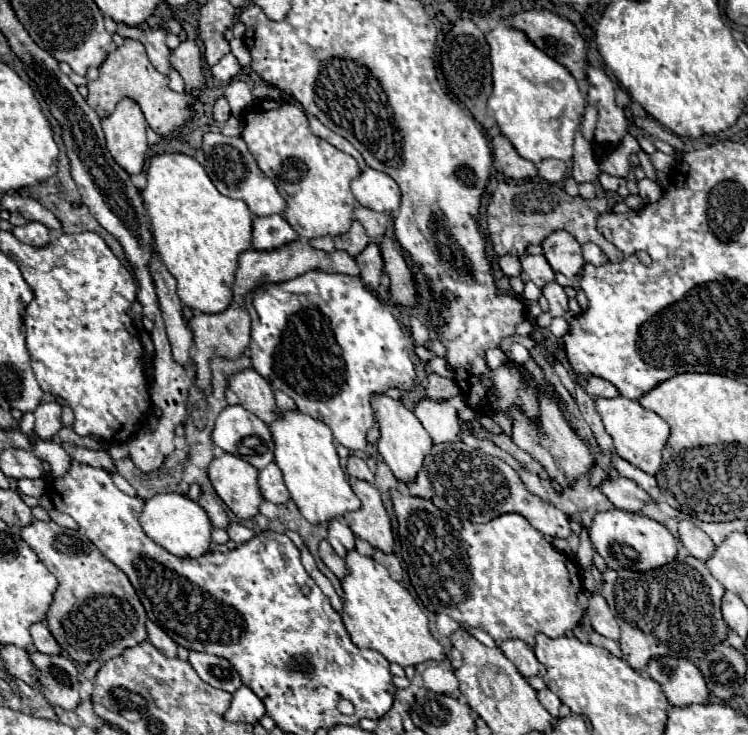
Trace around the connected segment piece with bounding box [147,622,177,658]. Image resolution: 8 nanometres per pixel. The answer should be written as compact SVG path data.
M147 622L147 640L167 658L175 658L177 656L177 644L153 622Z

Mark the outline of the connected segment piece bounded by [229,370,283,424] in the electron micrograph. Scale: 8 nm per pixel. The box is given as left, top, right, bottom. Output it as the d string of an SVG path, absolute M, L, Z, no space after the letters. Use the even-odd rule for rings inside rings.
M243 370L231 376L229 388L239 396L241 406L253 412L255 416L259 416L263 422L271 424L283 416L275 404L271 384L263 376L259 376L255 370Z

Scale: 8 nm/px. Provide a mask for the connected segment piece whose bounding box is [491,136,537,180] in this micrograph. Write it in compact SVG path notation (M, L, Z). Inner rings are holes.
M495 136L493 140L493 160L497 170L501 170L509 178L533 178L537 176L537 168L533 162L521 158L513 144L505 136Z

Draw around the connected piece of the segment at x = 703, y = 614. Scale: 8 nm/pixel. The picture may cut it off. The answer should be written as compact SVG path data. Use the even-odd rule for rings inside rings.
M689 556L689 562L675 560L673 564L651 572L607 570L603 572L601 584L601 596L607 600L621 626L621 652L629 666L637 672L641 672L651 658L661 656L699 662L709 650L713 650L715 644L725 642L727 632L721 618L723 594L725 588L711 576L705 562L693 560L693 556ZM617 594L621 594L619 602Z

